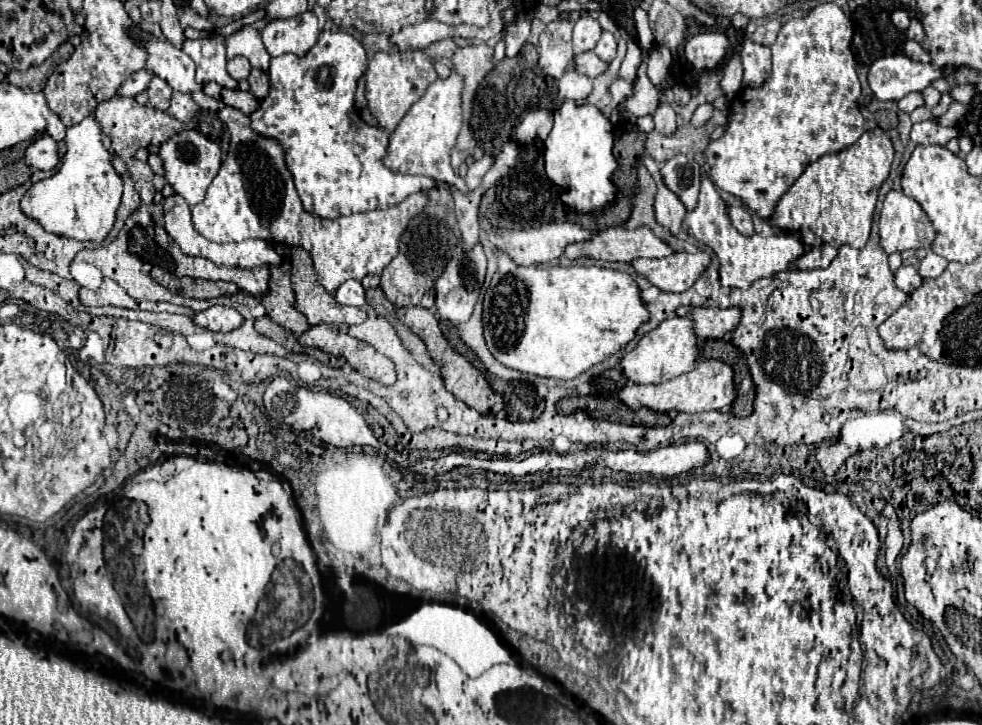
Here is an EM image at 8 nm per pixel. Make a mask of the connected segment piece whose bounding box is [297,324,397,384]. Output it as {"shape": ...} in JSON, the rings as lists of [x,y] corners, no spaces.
{"shape":[[[317,324],[303,332],[297,342],[301,346],[319,348],[333,356],[343,356],[353,370],[375,382],[393,384],[397,380],[393,362],[387,356],[381,356],[371,344],[349,336],[343,328],[331,324]]]}

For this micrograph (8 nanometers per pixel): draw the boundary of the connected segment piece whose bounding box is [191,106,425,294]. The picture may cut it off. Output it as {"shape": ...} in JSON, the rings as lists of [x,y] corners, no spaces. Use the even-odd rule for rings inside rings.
{"shape":[[[225,106],[223,110],[219,110],[219,118],[227,124],[227,128],[231,132],[231,146],[229,146],[227,160],[223,162],[219,174],[213,178],[213,182],[207,188],[205,200],[191,208],[193,226],[201,236],[205,236],[211,242],[241,242],[247,238],[261,238],[261,240],[283,242],[289,246],[303,246],[313,258],[317,280],[331,294],[349,278],[361,280],[367,274],[381,274],[383,268],[397,256],[399,236],[405,230],[405,224],[409,224],[409,220],[413,216],[417,216],[417,212],[421,212],[421,208],[425,208],[423,192],[411,194],[403,202],[399,202],[391,208],[385,208],[385,210],[361,212],[361,214],[341,216],[335,220],[325,220],[325,218],[313,216],[313,214],[305,212],[301,206],[297,190],[293,188],[293,178],[289,176],[289,170],[285,168],[285,154],[281,152],[281,144],[277,144],[277,140],[265,140],[263,136],[257,136],[249,128],[249,116],[245,116],[237,108]]]}

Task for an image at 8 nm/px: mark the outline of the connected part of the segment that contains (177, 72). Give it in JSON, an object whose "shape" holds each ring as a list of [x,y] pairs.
{"shape":[[[133,26],[129,30],[129,36],[147,50],[147,54],[149,54],[147,70],[151,70],[155,76],[167,80],[173,90],[191,94],[191,92],[203,88],[201,84],[195,82],[193,60],[181,48],[173,46],[167,40],[157,40],[155,36],[141,30],[139,26]]]}

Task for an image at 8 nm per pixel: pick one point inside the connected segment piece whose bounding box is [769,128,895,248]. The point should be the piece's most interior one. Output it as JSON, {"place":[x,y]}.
{"place":[833,201]}

